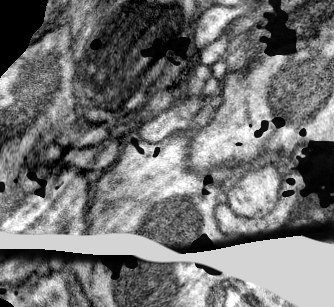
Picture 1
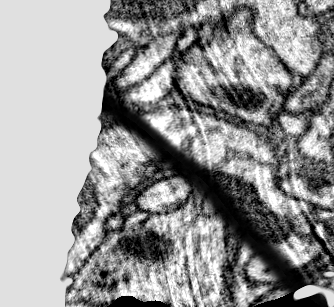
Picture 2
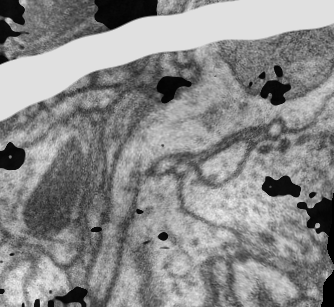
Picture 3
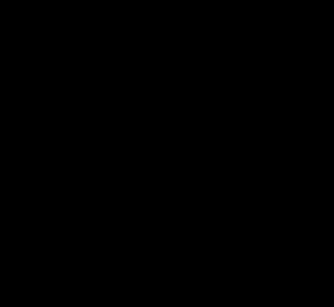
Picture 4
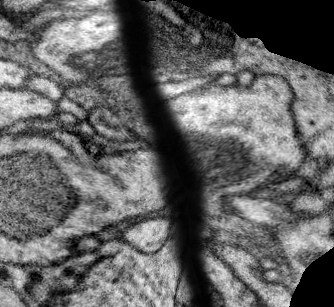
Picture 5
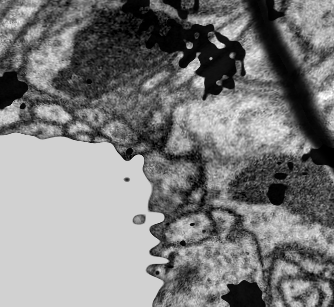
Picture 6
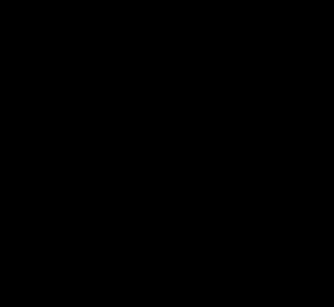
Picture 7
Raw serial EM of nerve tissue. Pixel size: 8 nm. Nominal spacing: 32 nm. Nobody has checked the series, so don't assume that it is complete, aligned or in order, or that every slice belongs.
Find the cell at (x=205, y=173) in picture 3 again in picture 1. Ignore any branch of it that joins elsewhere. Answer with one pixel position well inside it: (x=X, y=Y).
(x=256, y=195)

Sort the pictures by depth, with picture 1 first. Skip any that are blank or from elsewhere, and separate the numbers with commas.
1, 2, 6, 5, 3

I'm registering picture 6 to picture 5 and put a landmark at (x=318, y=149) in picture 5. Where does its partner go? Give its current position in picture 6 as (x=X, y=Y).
(x=319, y=40)

